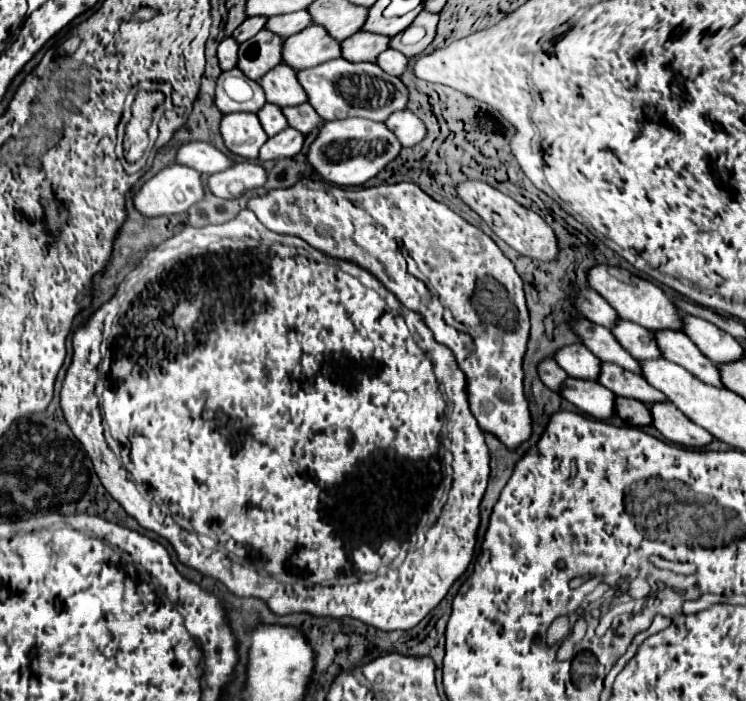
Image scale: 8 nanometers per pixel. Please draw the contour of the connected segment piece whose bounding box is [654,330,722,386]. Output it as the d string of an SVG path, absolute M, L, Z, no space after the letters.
M656 330L654 338L662 352L662 358L668 358L670 362L684 366L690 374L696 374L696 378L700 378L702 382L712 382L712 386L722 386L720 376L716 374L716 366L708 358L704 358L704 354L700 354L700 350L684 332Z

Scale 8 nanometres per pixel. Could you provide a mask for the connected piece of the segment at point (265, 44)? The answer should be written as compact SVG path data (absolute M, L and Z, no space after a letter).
M260 30L254 38L240 44L238 50L238 68L250 78L260 80L268 70L272 70L276 64L280 64L280 46L282 38Z

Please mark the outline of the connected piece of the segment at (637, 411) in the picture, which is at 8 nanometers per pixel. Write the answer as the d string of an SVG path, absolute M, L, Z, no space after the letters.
M616 398L616 414L630 426L646 426L650 424L650 410L646 404L632 398Z

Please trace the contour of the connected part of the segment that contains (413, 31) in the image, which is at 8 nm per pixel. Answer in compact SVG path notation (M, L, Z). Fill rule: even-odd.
M422 10L418 14L418 18L412 22L412 26L406 30L408 32L408 40L404 42L402 38L406 36L406 32L396 34L394 38L390 38L390 48L402 52L406 58L418 56L426 50L426 46L434 40L436 34L436 26L438 26L438 14L432 14L428 10Z

